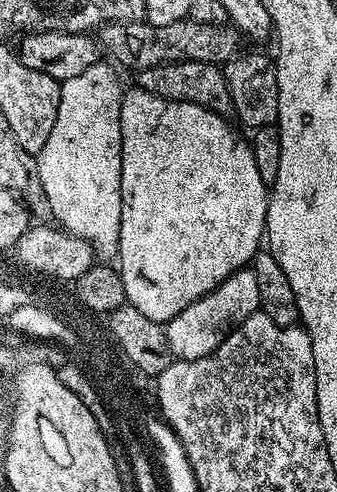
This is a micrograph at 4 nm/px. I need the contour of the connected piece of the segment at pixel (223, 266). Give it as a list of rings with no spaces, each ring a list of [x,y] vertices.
[[[138,86],[120,97],[122,226],[118,261],[124,299],[162,325],[182,314],[190,302],[210,294],[230,274],[249,267],[266,236],[269,185],[262,182],[262,174],[254,166],[251,143],[224,120],[221,113],[158,98]]]

